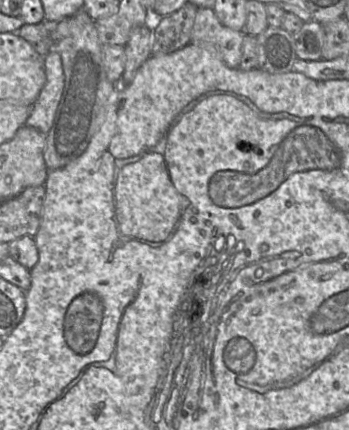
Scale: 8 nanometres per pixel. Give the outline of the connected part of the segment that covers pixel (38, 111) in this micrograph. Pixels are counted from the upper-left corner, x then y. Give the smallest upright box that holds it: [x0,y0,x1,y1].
[25,52,64,134]

